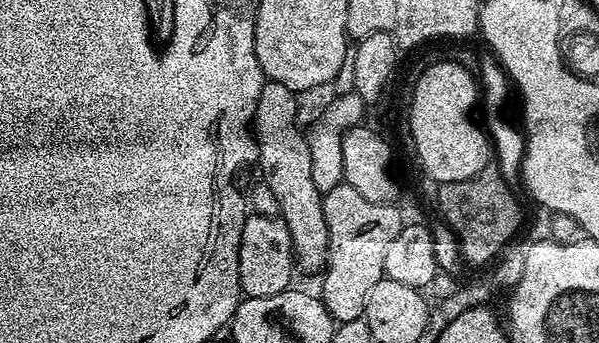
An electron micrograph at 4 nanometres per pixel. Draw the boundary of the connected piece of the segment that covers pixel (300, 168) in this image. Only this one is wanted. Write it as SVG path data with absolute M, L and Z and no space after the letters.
M266 81L259 93L259 101L255 105L253 114L253 138L257 144L256 162L261 163L261 175L269 182L269 191L277 202L276 210L279 218L287 225L287 233L291 233L293 242L293 253L298 264L305 267L325 266L325 252L329 249L329 238L327 237L327 221L323 217L322 192L318 191L315 181L311 177L311 153L306 136L301 135L301 127L297 124L297 99L294 88L287 85L279 85Z

